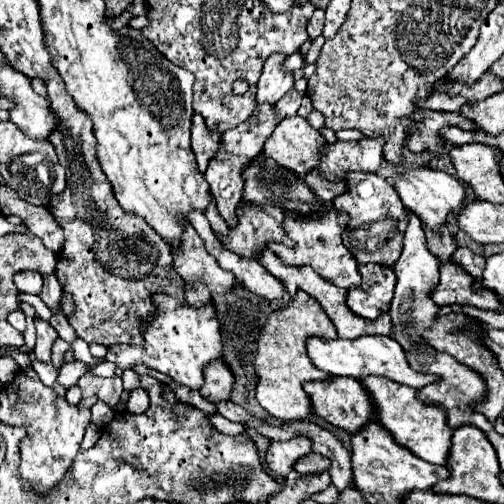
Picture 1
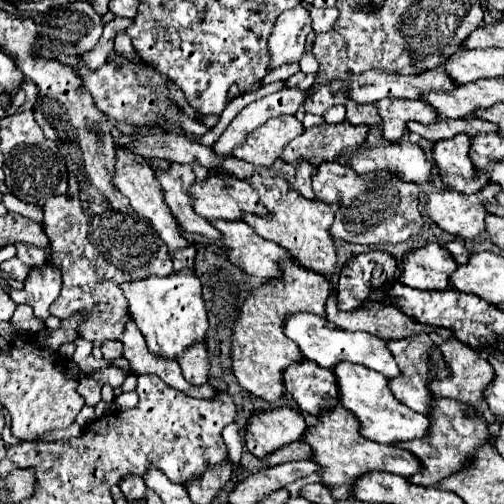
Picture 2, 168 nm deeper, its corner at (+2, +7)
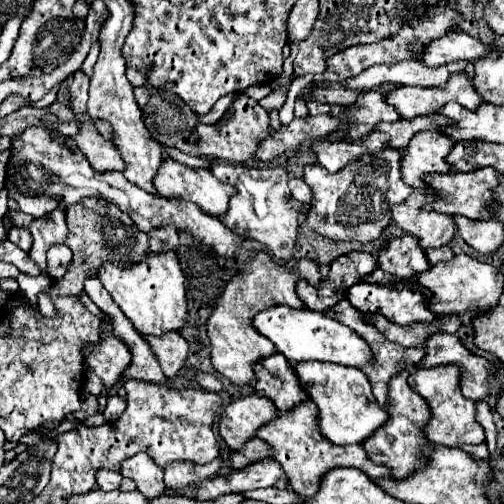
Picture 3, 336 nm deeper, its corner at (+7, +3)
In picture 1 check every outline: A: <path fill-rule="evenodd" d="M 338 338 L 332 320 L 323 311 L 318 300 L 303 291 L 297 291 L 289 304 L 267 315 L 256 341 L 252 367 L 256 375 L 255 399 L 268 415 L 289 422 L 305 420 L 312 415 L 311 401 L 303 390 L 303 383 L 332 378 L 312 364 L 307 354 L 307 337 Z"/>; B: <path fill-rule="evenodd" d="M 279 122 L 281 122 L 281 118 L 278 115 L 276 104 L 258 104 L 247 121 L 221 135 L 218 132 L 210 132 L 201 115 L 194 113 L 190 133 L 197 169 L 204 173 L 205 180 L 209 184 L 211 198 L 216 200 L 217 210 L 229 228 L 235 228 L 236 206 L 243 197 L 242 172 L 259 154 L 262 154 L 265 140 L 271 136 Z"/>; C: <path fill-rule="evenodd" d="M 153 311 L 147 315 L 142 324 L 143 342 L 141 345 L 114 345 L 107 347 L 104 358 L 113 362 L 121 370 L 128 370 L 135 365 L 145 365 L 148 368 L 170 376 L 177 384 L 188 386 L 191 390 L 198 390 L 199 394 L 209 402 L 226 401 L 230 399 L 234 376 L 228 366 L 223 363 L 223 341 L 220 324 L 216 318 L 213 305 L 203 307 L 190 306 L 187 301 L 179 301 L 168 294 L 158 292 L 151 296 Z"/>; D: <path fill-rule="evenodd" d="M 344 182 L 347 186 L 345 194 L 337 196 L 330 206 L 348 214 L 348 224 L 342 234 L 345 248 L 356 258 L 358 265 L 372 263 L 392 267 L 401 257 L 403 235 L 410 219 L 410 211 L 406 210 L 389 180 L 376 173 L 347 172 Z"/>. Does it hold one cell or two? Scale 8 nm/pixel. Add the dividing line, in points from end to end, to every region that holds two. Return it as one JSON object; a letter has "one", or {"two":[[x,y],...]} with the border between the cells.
{"A":"one","B":{"two":[[222,135],[219,140],[219,146],[207,162],[204,173]]},"C":{"two":[[221,359],[211,360],[202,369],[203,380],[198,390]]},"D":"one"}

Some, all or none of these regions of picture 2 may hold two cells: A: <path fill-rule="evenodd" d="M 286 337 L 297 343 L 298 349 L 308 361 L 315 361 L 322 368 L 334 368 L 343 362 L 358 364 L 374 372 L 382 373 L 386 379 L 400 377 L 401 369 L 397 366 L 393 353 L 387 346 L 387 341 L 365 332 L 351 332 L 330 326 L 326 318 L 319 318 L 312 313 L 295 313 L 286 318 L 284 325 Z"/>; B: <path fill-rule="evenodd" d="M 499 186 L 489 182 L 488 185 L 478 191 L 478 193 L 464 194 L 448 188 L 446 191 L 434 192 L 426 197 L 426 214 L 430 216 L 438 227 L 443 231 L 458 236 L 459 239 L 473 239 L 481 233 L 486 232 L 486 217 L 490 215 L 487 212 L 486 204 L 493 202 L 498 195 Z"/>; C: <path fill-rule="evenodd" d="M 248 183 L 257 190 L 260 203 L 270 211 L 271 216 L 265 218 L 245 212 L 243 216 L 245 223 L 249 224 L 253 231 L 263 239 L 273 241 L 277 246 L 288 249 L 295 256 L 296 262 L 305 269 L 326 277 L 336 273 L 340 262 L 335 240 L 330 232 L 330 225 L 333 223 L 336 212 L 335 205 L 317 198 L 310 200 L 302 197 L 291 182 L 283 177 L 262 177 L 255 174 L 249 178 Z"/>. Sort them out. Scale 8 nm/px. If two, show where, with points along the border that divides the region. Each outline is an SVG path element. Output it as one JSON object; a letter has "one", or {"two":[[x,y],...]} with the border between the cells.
{"A":"one","B":"one","C":"one"}

